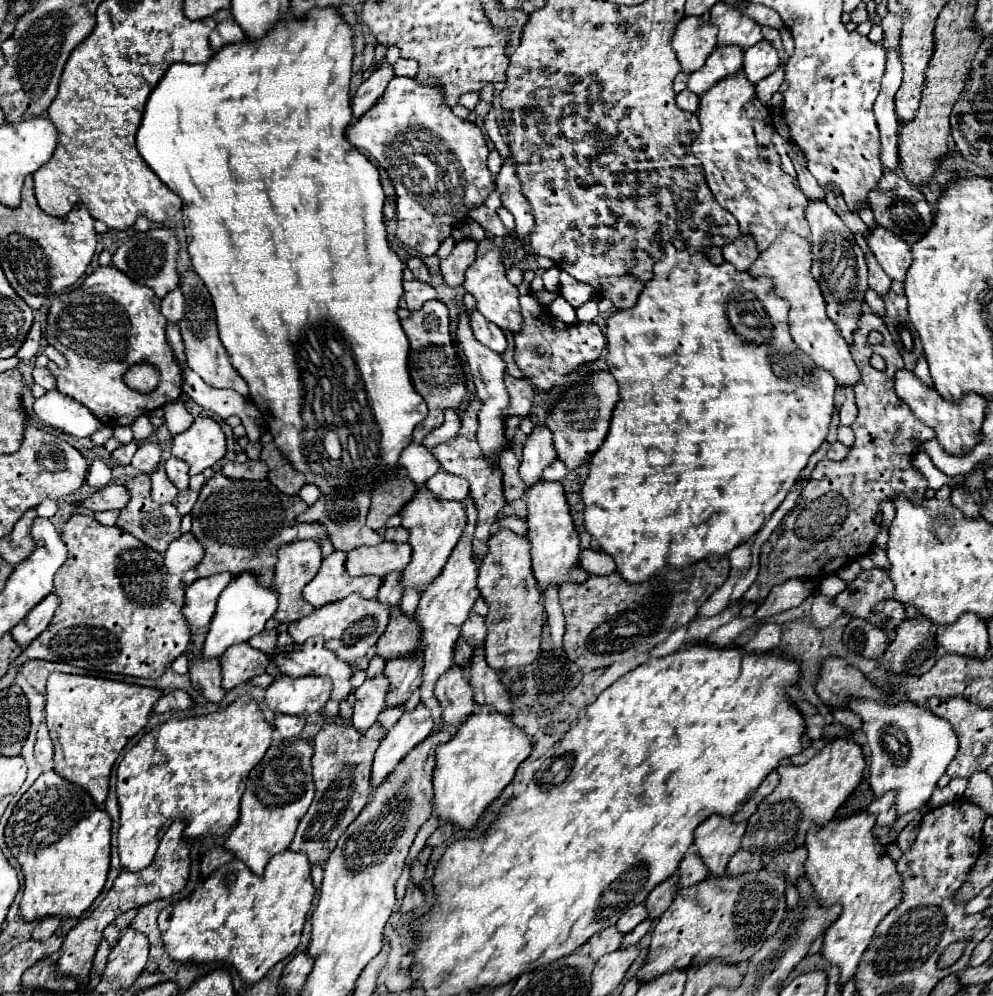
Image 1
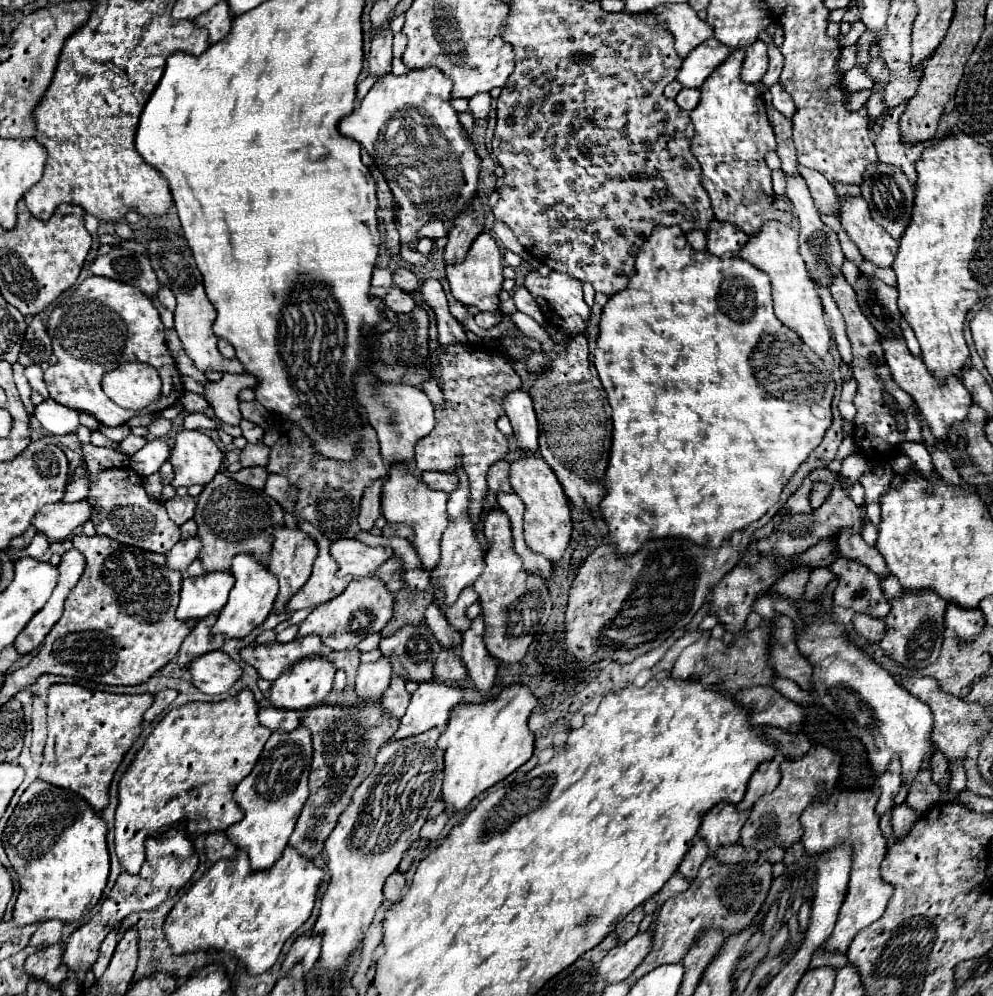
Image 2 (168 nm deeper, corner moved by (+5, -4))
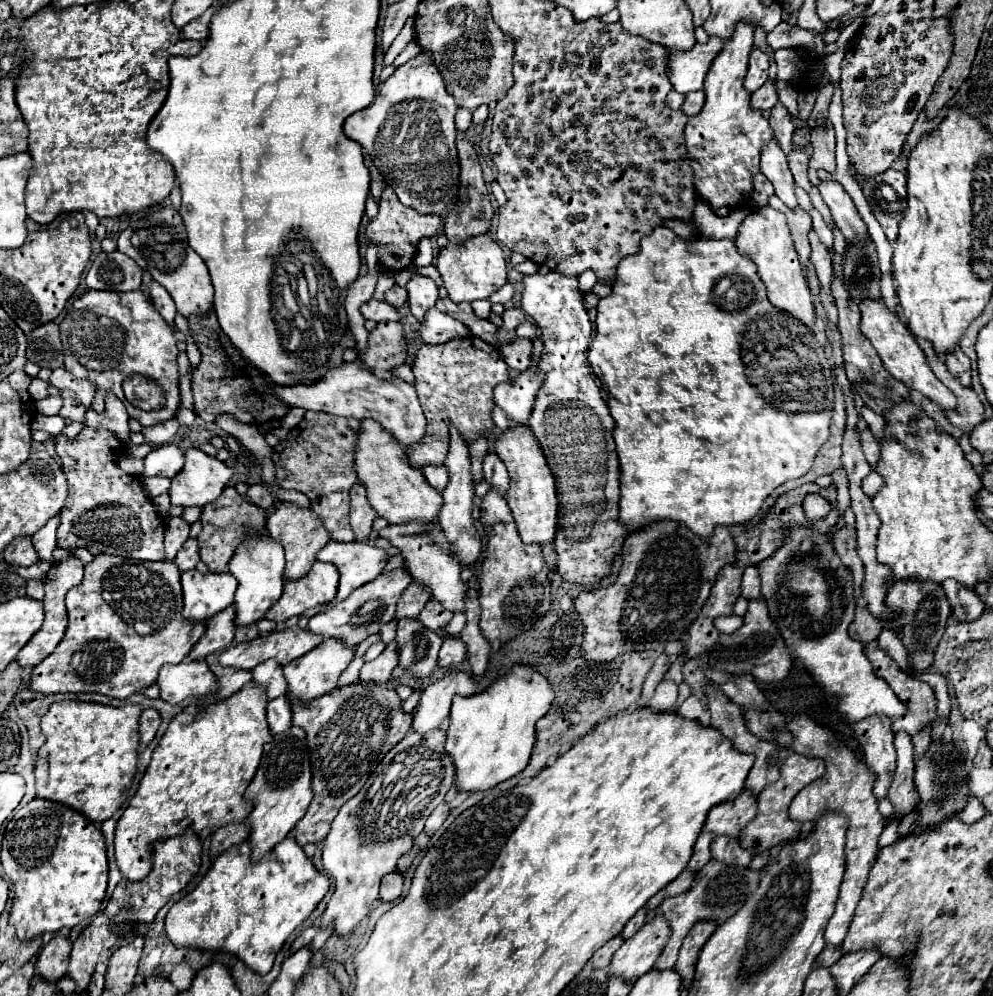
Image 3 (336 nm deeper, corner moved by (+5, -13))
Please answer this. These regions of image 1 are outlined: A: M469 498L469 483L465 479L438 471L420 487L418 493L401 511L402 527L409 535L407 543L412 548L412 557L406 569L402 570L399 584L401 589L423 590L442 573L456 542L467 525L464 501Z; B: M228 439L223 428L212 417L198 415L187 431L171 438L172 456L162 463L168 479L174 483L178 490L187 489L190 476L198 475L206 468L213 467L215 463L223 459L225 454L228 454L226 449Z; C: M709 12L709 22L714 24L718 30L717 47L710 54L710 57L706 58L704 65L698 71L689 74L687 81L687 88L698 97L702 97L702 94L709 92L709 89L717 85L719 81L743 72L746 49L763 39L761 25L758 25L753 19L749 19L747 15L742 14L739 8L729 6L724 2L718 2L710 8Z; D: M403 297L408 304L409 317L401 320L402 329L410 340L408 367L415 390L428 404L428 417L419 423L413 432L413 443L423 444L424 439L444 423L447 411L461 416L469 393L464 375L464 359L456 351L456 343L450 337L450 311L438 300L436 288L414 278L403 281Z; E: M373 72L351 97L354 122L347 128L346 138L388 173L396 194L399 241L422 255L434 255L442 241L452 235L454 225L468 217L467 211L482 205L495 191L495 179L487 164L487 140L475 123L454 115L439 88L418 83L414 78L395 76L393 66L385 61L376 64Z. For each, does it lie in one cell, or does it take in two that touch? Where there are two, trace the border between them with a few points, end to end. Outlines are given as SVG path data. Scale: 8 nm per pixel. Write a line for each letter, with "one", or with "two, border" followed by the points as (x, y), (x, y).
A: two, border (424, 487), (435, 497), (463, 502)
B: two, border (172, 456), (180, 458), (188, 465), (188, 473), (190, 475)
C: two, border (717, 47), (736, 44), (744, 52)
D: two, border (436, 298), (428, 299), (417, 310), (410, 312)
E: two, border (394, 75), (373, 106), (364, 114), (354, 119)

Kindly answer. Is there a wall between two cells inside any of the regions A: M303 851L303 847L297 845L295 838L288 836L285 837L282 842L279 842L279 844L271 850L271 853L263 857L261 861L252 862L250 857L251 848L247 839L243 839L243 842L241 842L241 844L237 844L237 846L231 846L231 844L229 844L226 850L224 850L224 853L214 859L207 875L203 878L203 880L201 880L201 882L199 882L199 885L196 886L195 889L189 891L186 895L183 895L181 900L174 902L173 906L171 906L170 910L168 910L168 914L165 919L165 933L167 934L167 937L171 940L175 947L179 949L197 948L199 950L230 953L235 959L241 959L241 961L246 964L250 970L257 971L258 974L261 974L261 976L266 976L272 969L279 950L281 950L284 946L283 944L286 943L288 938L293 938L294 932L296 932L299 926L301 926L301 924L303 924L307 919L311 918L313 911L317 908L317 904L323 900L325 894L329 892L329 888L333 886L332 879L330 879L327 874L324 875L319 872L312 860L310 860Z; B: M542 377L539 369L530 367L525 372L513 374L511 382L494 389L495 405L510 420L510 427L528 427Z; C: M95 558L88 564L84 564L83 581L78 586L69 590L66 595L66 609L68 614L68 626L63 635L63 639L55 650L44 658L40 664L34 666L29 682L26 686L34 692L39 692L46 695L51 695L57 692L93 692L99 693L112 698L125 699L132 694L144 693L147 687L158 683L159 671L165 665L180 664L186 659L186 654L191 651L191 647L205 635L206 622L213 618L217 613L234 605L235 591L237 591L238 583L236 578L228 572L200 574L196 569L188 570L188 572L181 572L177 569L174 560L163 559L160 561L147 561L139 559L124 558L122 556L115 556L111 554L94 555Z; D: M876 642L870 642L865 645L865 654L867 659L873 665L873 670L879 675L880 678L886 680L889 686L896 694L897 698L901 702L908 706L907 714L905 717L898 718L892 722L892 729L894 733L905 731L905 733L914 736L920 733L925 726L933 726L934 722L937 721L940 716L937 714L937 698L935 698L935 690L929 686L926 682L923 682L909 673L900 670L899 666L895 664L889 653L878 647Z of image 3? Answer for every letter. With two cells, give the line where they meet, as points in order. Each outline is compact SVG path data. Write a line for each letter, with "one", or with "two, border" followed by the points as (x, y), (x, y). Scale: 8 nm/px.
A: one
B: one
C: two, border (182, 572), (180, 574), (182, 593), (181, 614), (186, 619), (203, 621), (205, 623)
D: one

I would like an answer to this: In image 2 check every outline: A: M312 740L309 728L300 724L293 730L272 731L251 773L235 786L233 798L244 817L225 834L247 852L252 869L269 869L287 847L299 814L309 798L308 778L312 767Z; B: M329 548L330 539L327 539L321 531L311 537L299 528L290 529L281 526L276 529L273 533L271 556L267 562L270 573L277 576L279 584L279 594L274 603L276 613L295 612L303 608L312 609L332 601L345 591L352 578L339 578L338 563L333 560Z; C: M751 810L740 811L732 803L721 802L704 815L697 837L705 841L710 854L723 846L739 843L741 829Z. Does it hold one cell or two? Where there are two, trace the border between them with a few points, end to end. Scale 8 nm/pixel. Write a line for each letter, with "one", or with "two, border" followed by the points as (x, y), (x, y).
A: one
B: two, border (313, 537), (317, 554), (311, 572), (287, 601), (287, 610)
C: one

